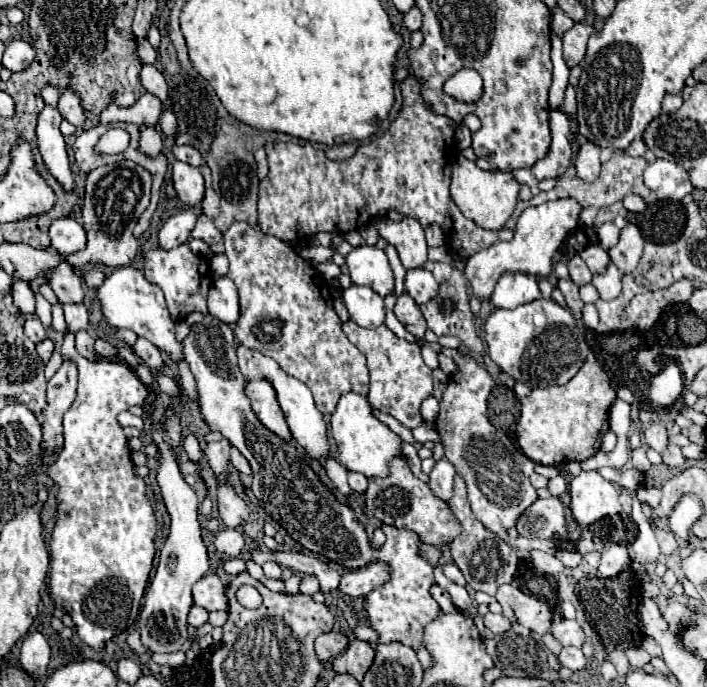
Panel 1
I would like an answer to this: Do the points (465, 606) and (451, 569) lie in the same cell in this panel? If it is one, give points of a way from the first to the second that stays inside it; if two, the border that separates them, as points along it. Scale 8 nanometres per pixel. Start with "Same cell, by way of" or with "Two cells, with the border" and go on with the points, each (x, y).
Two cells, with the border (442, 564), (443, 573), (448, 580), (463, 588), (468, 588)

